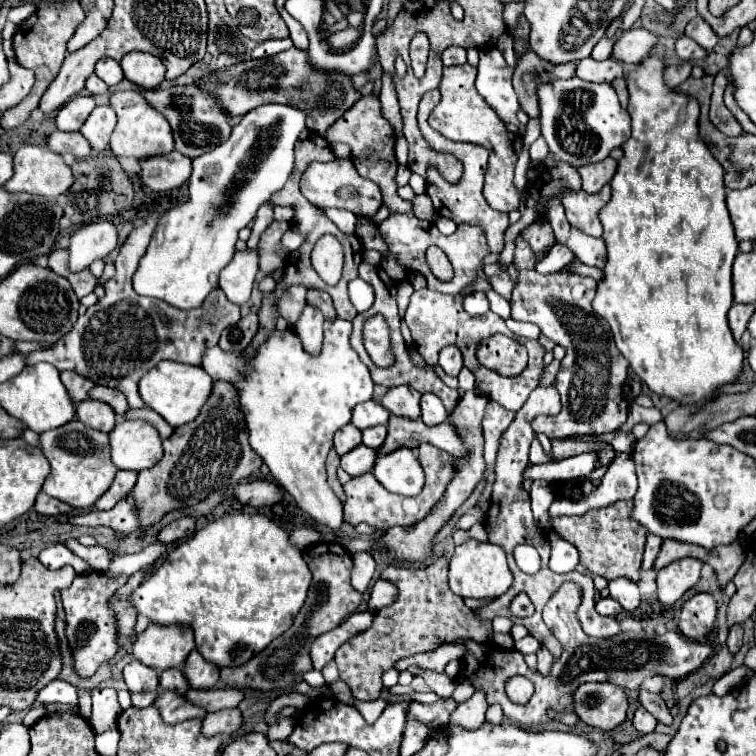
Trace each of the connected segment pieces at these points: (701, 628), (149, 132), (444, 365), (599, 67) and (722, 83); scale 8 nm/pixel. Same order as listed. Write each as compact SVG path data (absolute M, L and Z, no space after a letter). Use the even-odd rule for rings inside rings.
M697 593L691 599L687 599L681 607L679 631L685 637L699 641L713 629L715 615L717 615L717 605L715 605L713 595Z
M115 91L109 97L109 105L117 113L117 127L111 135L111 151L117 157L135 157L135 159L145 159L145 157L157 157L173 151L173 133L169 121L155 111L145 97L139 91Z
M455 345L443 347L441 353L439 353L439 365L441 365L441 369L445 373L457 377L459 371L463 369L463 355L461 355L461 351Z
M585 57L577 65L577 77L593 83L609 83L617 77L623 77L623 67L615 59L595 61L593 57Z
M723 73L715 75L715 85L713 85L713 97L711 97L711 113L709 113L709 117L711 117L711 123L713 123L721 133L725 133L725 135L729 135L729 137L737 137L737 135L743 133L743 129L741 129L739 121L733 117L733 113L731 113L731 111L725 107L725 103L723 103L723 91L725 91L727 83L729 83L729 77L727 77L727 75L723 75Z

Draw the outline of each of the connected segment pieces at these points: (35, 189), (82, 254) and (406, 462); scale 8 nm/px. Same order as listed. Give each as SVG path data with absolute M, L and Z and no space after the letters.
M21 145L15 153L15 175L5 183L7 191L57 197L73 185L71 167L47 147Z
M93 221L89 225L79 227L71 235L69 243L69 271L79 273L91 267L97 259L107 259L117 247L119 231L113 221Z
M413 449L377 455L373 475L391 493L415 497L423 489L423 469Z

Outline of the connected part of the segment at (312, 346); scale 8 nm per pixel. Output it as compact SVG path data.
M309 303L301 311L301 317L295 323L295 331L303 341L303 347L307 353L317 355L323 343L323 313L317 307L311 307Z

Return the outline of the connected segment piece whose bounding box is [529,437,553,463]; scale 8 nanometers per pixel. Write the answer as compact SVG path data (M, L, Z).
M535 437L533 443L531 443L531 451L529 451L529 463L547 463L547 461L551 461L551 459L553 459L553 457L551 457L551 455L545 455L541 443L539 443L537 437Z

